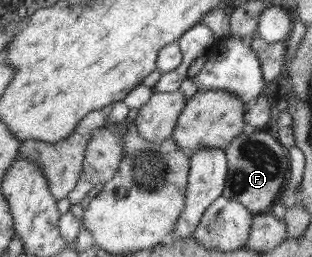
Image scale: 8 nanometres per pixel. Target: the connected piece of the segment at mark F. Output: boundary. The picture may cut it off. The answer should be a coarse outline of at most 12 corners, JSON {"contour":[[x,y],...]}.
{"contour":[[265,130],[224,149],[222,195],[252,214],[274,205],[288,149]]}

